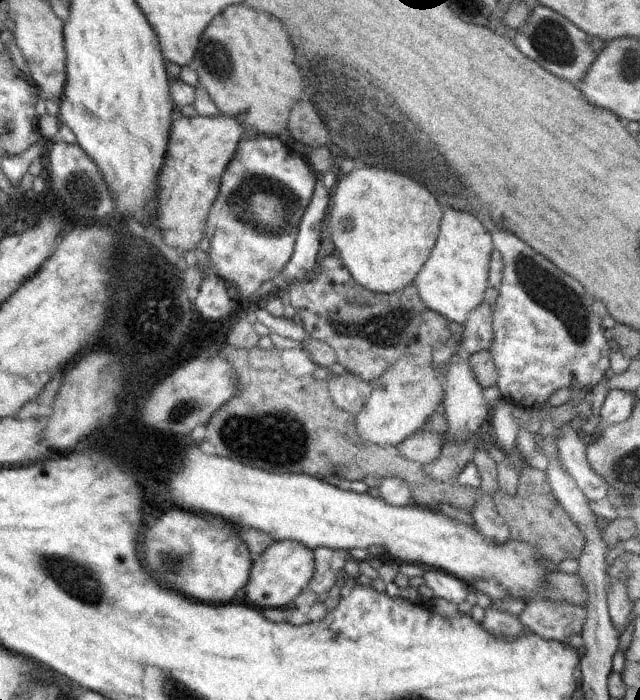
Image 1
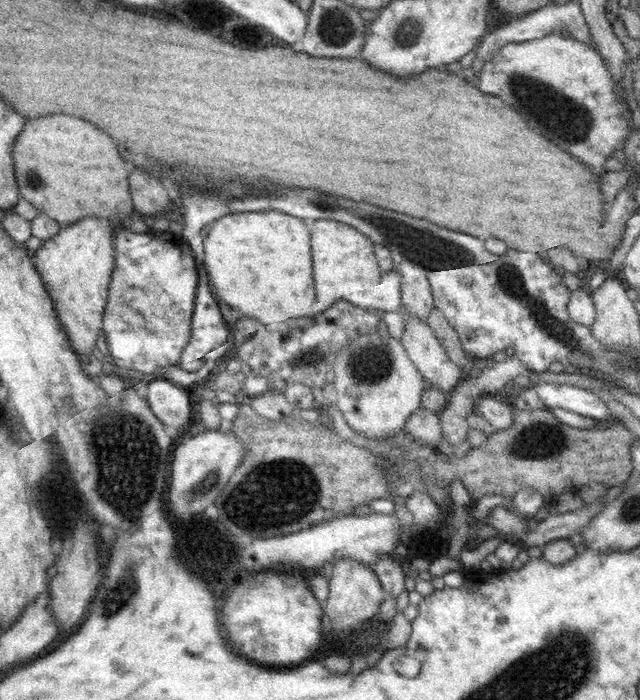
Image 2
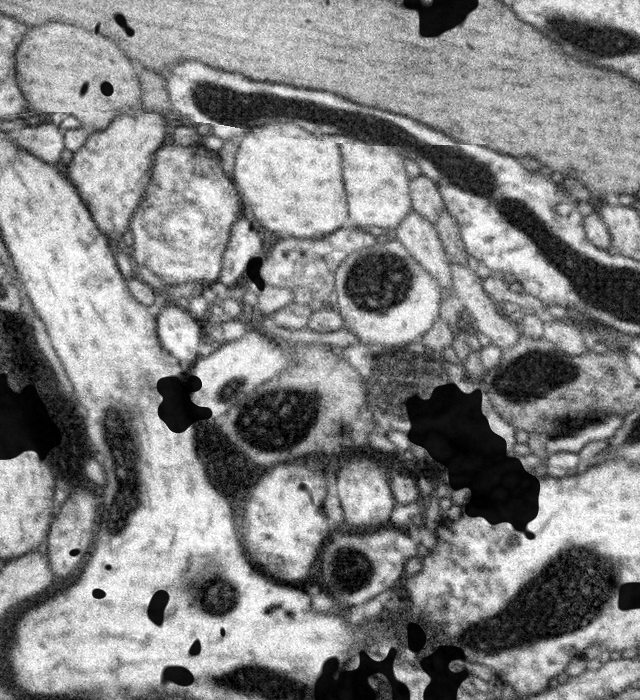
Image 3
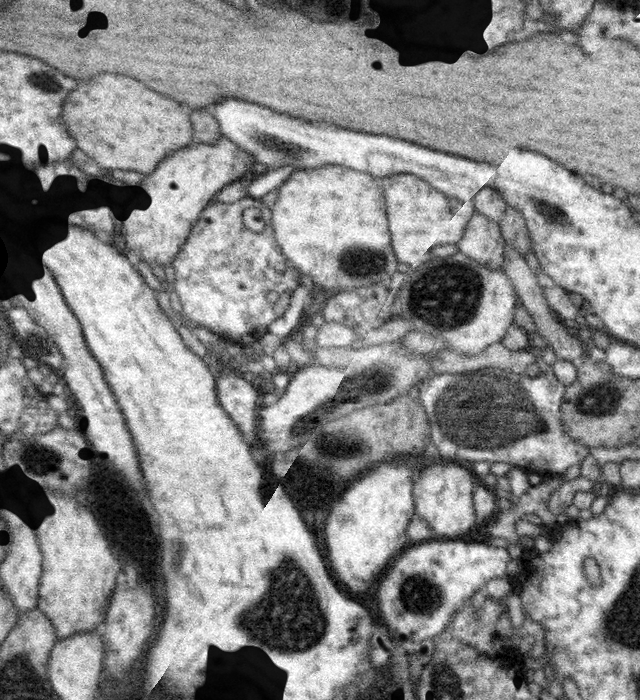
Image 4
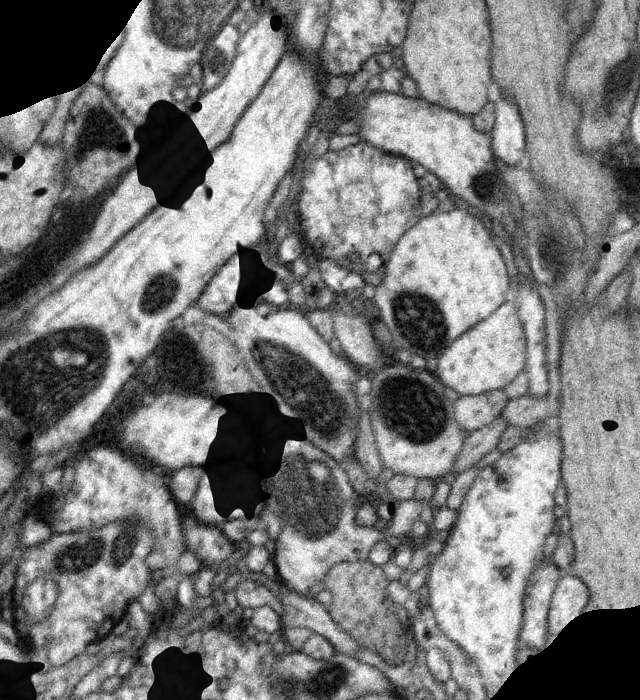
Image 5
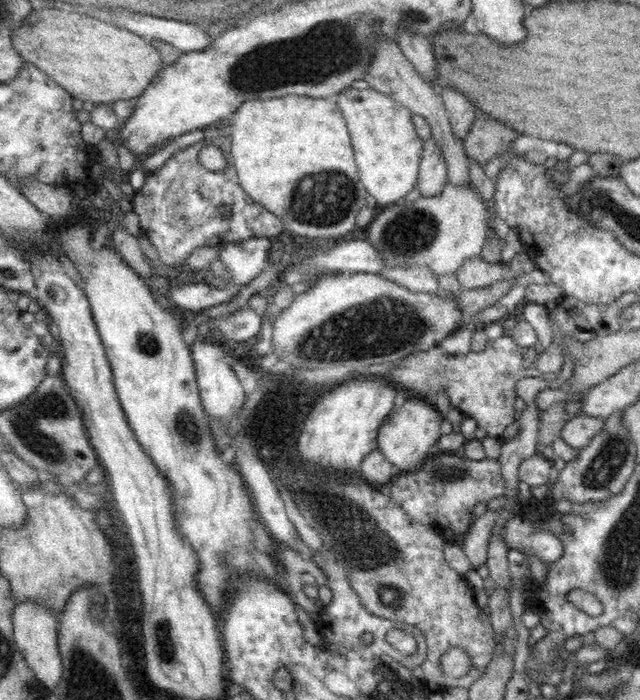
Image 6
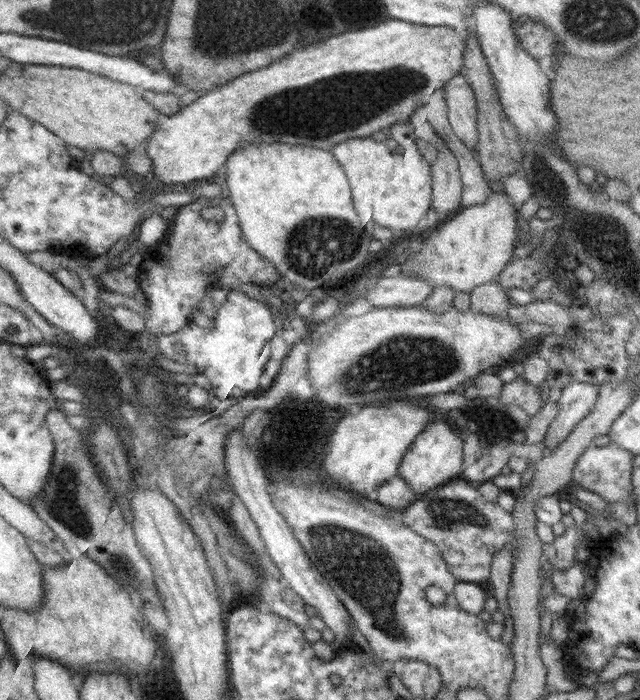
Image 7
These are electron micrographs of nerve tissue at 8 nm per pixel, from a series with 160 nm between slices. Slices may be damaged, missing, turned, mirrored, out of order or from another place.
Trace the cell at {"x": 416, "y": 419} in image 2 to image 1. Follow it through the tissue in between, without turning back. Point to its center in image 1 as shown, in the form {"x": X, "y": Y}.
{"x": 421, "y": 446}

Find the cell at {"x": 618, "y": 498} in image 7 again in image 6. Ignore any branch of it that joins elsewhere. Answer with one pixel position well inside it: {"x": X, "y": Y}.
{"x": 578, "y": 433}

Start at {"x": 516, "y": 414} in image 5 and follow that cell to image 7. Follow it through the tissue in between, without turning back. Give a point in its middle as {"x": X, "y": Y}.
{"x": 461, "y": 106}

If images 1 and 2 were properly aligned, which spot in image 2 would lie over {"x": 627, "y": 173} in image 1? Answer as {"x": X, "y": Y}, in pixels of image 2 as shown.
{"x": 463, "y": 113}

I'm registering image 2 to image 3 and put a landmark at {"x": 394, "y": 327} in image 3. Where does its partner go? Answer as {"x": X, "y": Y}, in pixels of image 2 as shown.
{"x": 386, "y": 402}

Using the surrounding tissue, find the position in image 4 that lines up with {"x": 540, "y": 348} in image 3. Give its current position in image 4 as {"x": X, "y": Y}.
{"x": 609, "y": 365}

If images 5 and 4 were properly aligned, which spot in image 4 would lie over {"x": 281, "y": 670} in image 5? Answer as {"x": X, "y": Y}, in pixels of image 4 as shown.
{"x": 635, "y": 509}

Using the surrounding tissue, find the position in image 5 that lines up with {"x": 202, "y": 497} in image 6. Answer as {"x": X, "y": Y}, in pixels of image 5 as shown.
{"x": 98, "y": 334}

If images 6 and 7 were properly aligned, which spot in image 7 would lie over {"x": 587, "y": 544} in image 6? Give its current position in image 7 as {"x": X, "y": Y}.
{"x": 602, "y": 581}

